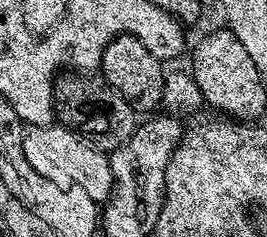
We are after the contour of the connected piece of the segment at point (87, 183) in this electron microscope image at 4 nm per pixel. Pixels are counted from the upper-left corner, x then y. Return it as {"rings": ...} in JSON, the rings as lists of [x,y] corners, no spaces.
{"rings":[[[58,123],[30,126],[23,135],[23,154],[25,159],[29,159],[29,167],[33,167],[37,175],[45,175],[45,179],[53,183],[81,187],[81,191],[85,191],[85,195],[89,195],[89,199],[96,203],[106,202],[111,196],[111,189],[115,184],[110,156],[104,150],[90,145],[72,129]]]}

